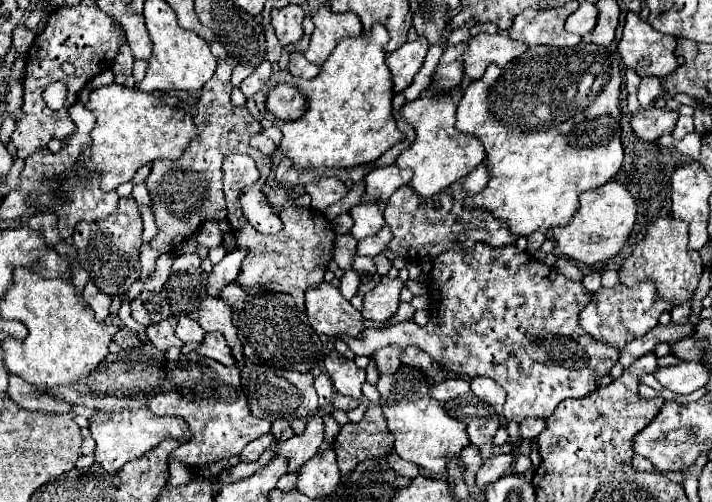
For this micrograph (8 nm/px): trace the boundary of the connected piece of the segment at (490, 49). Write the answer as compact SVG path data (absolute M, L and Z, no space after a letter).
M478 34L470 40L464 52L464 72L470 80L478 80L488 64L506 66L526 48L528 44L512 40L504 34Z

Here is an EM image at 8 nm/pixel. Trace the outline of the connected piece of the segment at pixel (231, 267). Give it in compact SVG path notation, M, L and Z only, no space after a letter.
M232 250L222 258L220 264L216 264L212 268L212 272L208 274L208 280L206 280L206 292L210 296L216 298L224 286L228 286L236 280L244 256L246 256L246 250Z

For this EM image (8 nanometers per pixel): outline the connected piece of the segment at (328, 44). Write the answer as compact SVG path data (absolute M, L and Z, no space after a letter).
M322 6L314 16L314 32L310 38L310 46L304 52L304 56L314 62L316 66L322 66L330 52L336 48L336 44L342 38L352 38L362 34L360 18L352 12L346 14L334 14L328 6Z

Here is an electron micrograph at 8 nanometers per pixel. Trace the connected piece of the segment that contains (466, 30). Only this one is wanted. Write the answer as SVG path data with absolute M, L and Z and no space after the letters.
M466 22L464 26L452 30L450 36L448 36L448 44L454 46L454 44L458 44L458 42L466 42L466 40L470 38L470 28L472 28L474 24L476 24L476 22Z

